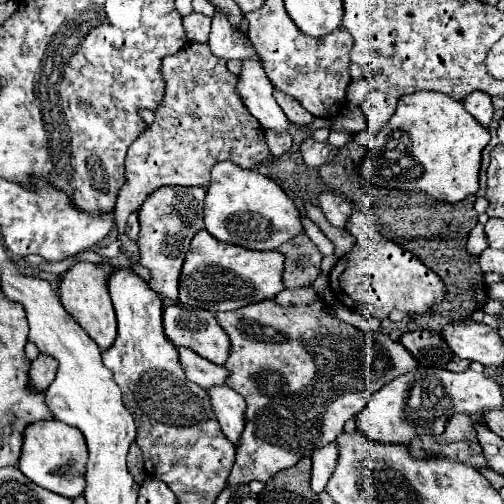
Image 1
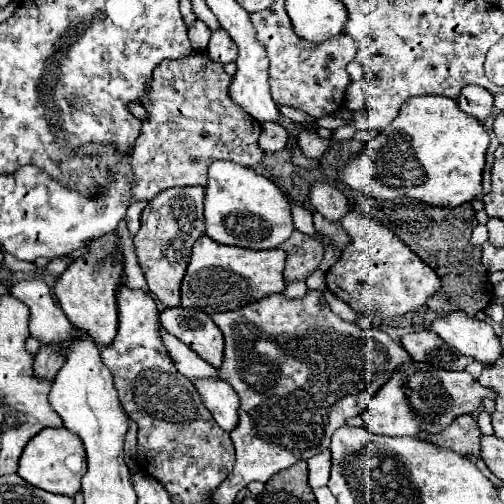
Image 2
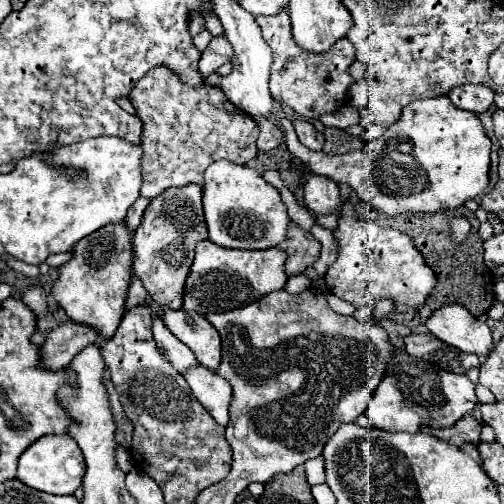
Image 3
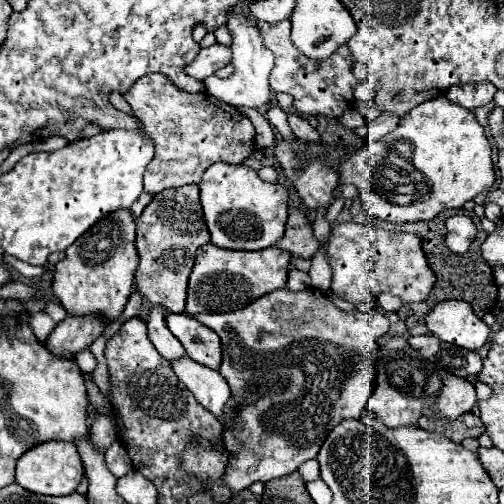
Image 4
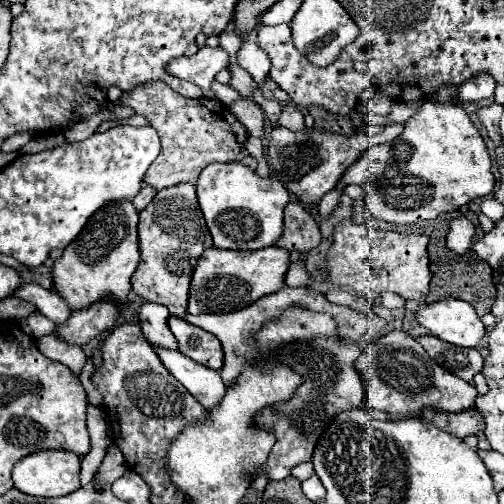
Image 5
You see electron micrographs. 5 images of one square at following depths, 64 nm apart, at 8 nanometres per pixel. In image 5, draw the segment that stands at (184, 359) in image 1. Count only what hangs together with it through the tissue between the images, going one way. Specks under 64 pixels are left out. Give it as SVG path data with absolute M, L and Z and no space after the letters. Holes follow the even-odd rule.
M144 302L138 310L140 326L142 326L146 340L158 348L178 350L178 342L168 328L168 316L170 316L168 308L160 304L152 304L152 302Z

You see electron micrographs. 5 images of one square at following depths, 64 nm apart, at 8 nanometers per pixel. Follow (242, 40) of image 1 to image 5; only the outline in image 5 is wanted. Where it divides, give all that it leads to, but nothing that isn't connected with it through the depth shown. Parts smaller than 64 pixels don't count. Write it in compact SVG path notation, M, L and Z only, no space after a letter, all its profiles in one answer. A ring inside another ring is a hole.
M204 46L198 50L196 56L172 60L172 64L168 64L168 72L172 72L172 76L198 84L202 88L204 96L216 98L216 96L212 96L212 90L208 88L208 84L226 66L228 66L228 52L224 48Z

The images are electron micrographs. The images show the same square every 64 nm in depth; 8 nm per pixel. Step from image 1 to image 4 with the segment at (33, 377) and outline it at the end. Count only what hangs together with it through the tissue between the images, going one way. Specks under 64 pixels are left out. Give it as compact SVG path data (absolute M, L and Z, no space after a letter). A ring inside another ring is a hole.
M66 316L56 324L46 340L46 348L60 360L72 358L76 352L90 348L90 344L104 332L106 324L94 316Z

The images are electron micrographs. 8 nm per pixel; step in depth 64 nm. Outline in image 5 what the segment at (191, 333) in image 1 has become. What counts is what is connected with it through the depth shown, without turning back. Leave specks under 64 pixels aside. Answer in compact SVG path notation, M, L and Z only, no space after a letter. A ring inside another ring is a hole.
M176 316L168 318L168 326L180 344L182 354L192 358L194 362L200 362L206 368L212 368L212 370L222 368L224 352L222 352L220 340L214 334L198 326L192 326L184 318L176 318Z

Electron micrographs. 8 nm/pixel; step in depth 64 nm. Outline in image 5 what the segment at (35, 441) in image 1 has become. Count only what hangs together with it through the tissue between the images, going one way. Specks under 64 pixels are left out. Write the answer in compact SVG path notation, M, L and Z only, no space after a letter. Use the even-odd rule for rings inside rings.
M40 450L24 456L12 472L14 486L32 496L66 496L80 488L80 456L72 450Z

